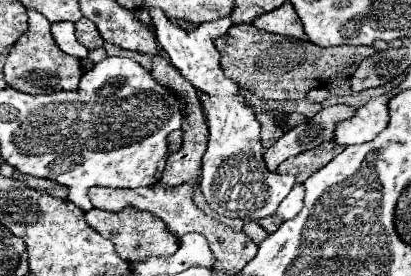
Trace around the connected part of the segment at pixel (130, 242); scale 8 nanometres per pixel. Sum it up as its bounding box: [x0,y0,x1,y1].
[84,207,178,260]

